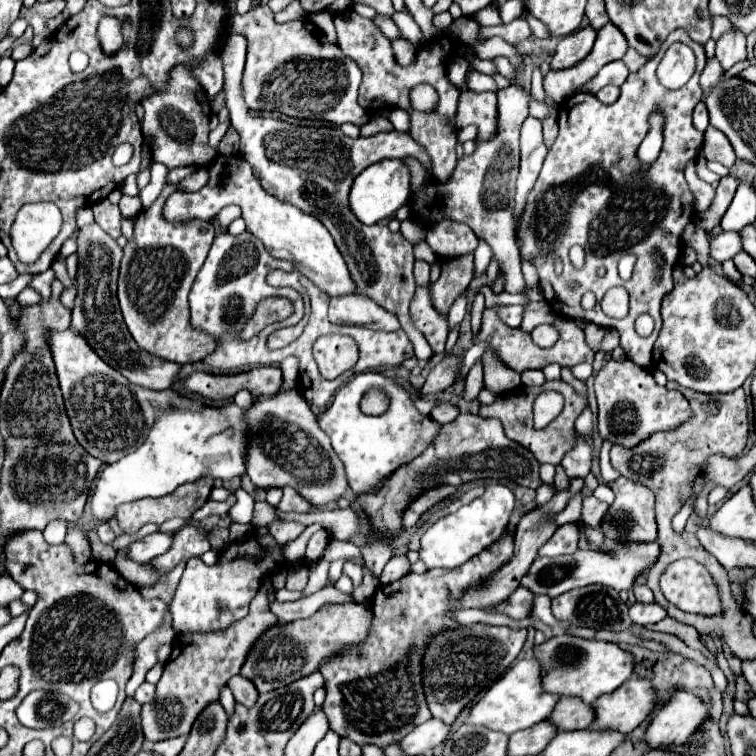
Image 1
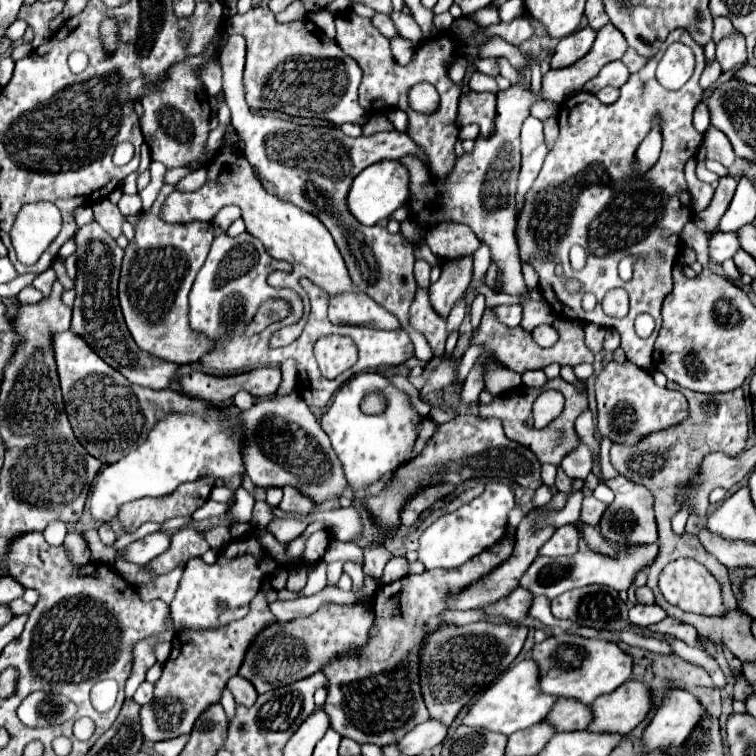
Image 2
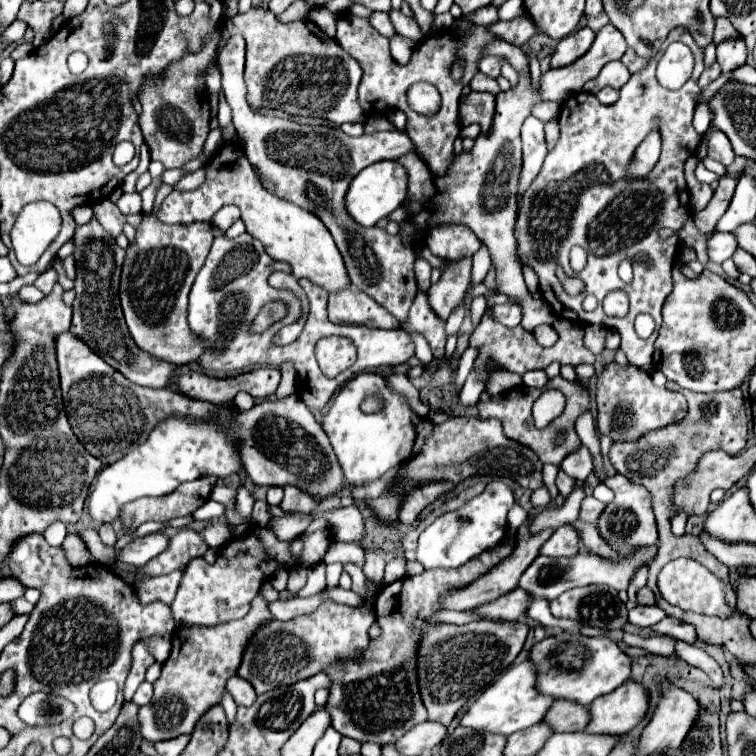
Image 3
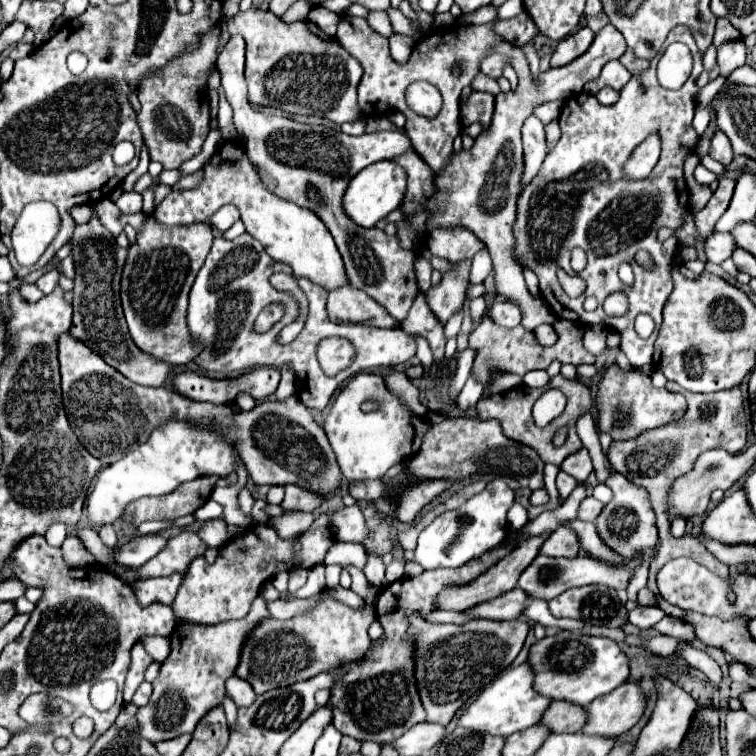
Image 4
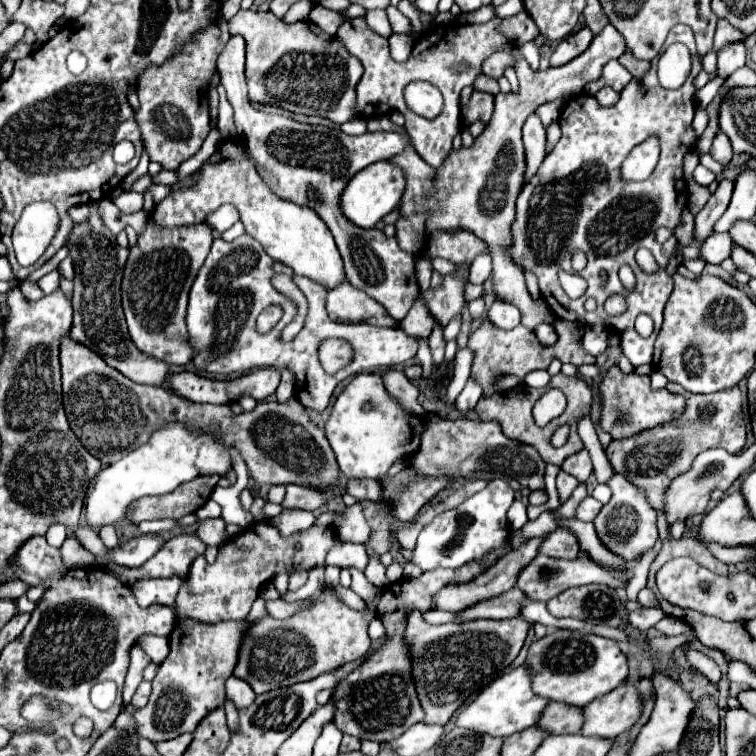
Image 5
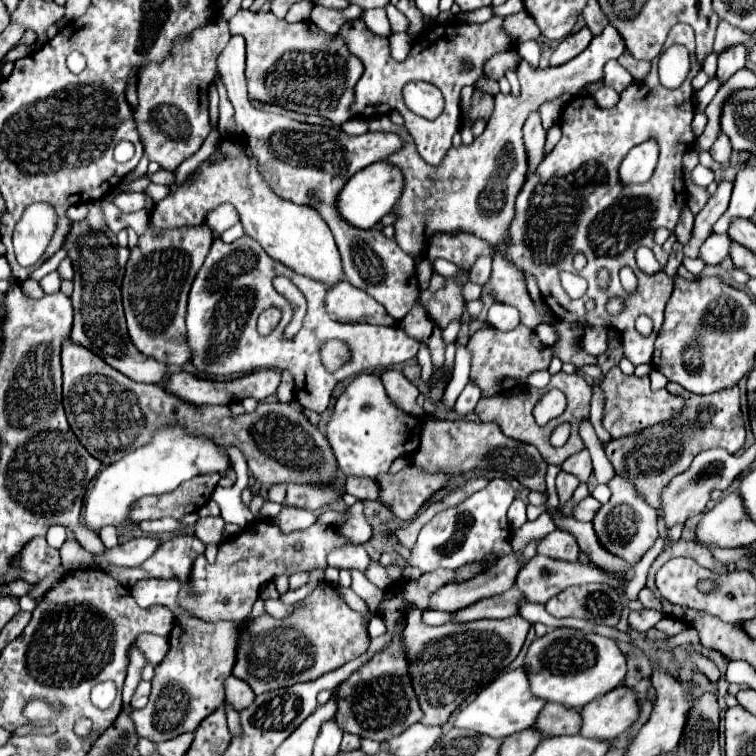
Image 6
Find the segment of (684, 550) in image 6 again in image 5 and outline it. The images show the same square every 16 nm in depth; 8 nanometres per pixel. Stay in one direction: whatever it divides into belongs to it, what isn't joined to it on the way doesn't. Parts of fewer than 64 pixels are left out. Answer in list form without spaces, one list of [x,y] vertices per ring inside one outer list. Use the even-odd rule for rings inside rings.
[[[668,382],[666,388],[670,392],[682,394],[686,398],[686,410],[684,410],[682,418],[668,422],[664,426],[656,426],[652,430],[646,430],[646,432],[642,432],[634,438],[628,438],[628,440],[614,440],[606,450],[608,460],[612,460],[614,472],[628,478],[634,486],[644,488],[648,494],[650,506],[657,512],[657,528],[659,538],[662,540],[662,550],[658,552],[656,560],[652,562],[650,576],[648,576],[648,588],[652,592],[656,592],[656,596],[658,596],[656,572],[668,560],[672,560],[676,556],[690,556],[716,574],[722,574],[722,576],[728,574],[728,566],[718,562],[700,540],[696,540],[696,538],[678,538],[678,540],[670,538],[670,526],[668,526],[666,516],[664,516],[664,492],[668,490],[668,484],[676,476],[688,472],[688,468],[692,466],[692,462],[696,460],[696,456],[700,452],[710,450],[710,448],[724,448],[730,454],[738,454],[746,444],[746,422],[744,422],[742,398],[740,398],[738,386],[734,386],[730,390],[712,392],[712,394],[692,394],[676,382]]]

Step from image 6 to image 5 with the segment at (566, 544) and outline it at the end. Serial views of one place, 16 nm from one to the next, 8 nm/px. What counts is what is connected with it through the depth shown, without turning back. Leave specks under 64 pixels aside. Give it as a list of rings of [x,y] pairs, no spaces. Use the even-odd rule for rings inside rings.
[[[558,528],[556,532],[552,532],[542,546],[542,554],[544,556],[552,556],[552,558],[576,558],[580,552],[578,540],[574,536],[572,530],[568,528]]]

